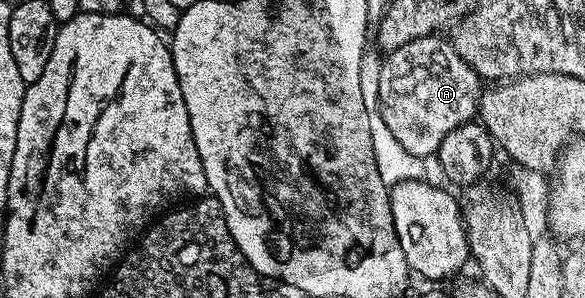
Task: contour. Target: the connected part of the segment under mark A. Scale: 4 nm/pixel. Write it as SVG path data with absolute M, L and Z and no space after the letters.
M440 37L416 38L408 46L400 46L385 57L378 72L376 110L384 118L384 126L408 154L423 158L433 157L449 132L475 119L478 98L484 91L476 70L456 54L449 39Z

